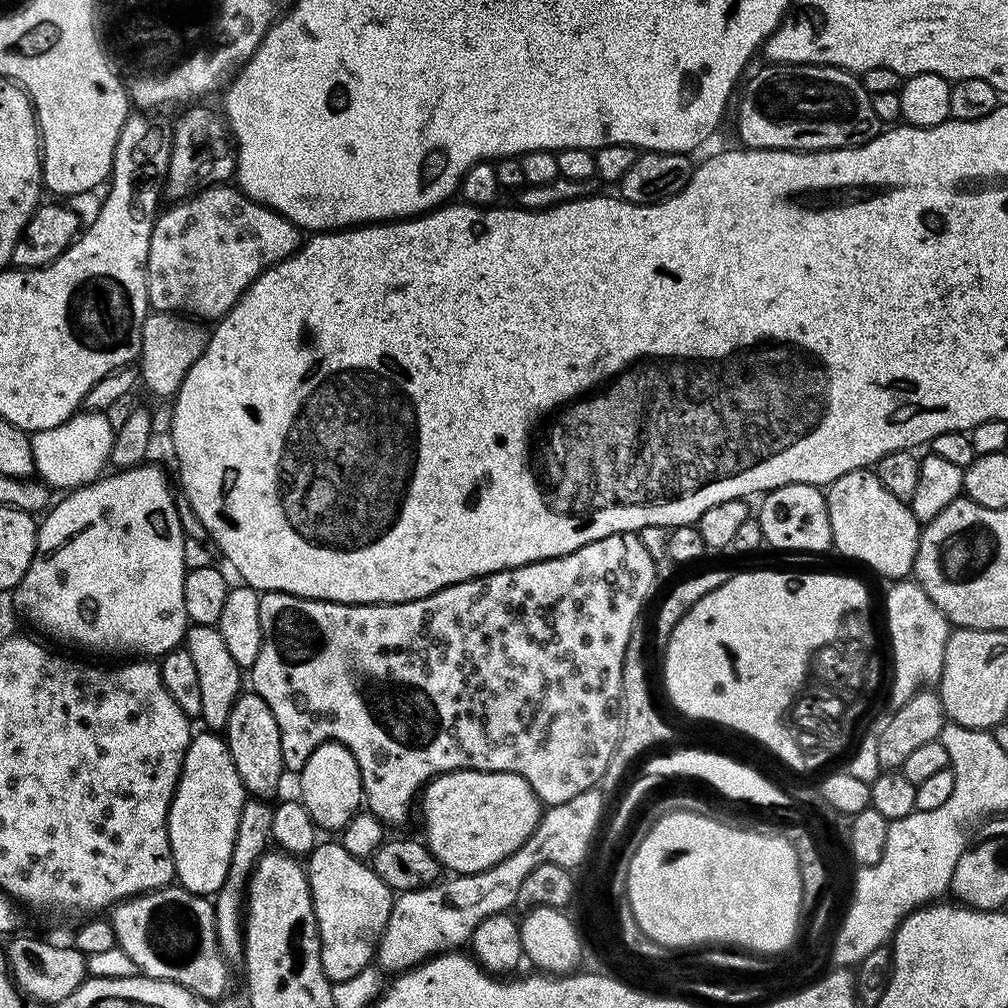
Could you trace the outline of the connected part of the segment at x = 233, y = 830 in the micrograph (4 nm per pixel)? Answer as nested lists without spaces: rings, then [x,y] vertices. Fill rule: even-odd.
[[[212,730],[197,731],[188,743],[180,780],[176,784],[176,793],[172,796],[172,805],[168,811],[168,837],[170,850],[174,854],[174,870],[179,887],[199,896],[215,897],[222,882],[226,882],[226,874],[230,870],[234,837],[238,834],[238,818],[242,814],[245,799],[242,778],[238,778],[238,770],[234,766],[227,739]]]

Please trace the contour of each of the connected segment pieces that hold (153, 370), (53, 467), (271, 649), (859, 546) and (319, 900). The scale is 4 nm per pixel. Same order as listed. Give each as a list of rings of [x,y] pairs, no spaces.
[[[178,312],[149,313],[143,322],[142,350],[138,361],[141,385],[145,385],[158,398],[175,397],[186,374],[190,374],[190,366],[194,366],[194,362],[202,358],[209,335],[209,329],[199,319],[189,318]]]
[[[80,410],[75,416],[50,430],[31,433],[32,457],[38,461],[39,479],[53,490],[83,488],[100,479],[109,467],[112,455],[114,424],[108,419],[103,412]]]
[[[619,532],[613,536],[607,536],[601,540],[590,542],[578,550],[574,550],[565,556],[555,556],[549,560],[539,560],[533,564],[524,564],[520,568],[507,568],[501,572],[491,572],[488,576],[480,576],[476,580],[467,580],[461,584],[455,584],[449,588],[438,590],[421,600],[407,600],[401,604],[335,604],[329,600],[307,600],[294,594],[285,592],[266,592],[260,598],[260,617],[262,618],[262,650],[258,650],[258,662],[250,670],[252,676],[251,691],[258,693],[262,702],[270,706],[274,719],[278,722],[278,734],[282,738],[282,762],[289,773],[298,774],[306,766],[310,754],[318,750],[318,746],[323,744],[341,744],[354,754],[354,762],[358,762],[358,770],[362,778],[364,794],[363,803],[367,811],[373,812],[386,826],[392,824],[404,824],[408,820],[408,815],[413,815],[414,805],[421,795],[422,789],[428,781],[433,780],[436,776],[441,776],[443,772],[509,772],[518,774],[530,782],[530,786],[538,794],[542,794],[542,800],[545,805],[560,804],[569,802],[570,798],[575,798],[578,794],[588,789],[595,789],[600,780],[606,774],[606,766],[610,766],[610,758],[616,749],[616,743],[620,740],[620,729],[622,727],[622,705],[620,695],[622,694],[622,662],[626,658],[626,646],[630,642],[630,630],[641,619],[640,611],[644,608],[644,603],[648,600],[648,595],[652,592],[652,587],[656,584],[656,572],[658,565],[646,554],[646,546],[642,546],[639,535],[634,532]]]
[[[859,468],[850,474],[842,474],[842,478],[827,485],[826,499],[835,551],[873,568],[880,576],[889,576],[892,582],[913,575],[921,521],[914,518],[905,501],[894,498],[894,494],[878,482],[875,471]]]
[[[339,842],[317,843],[306,857],[306,867],[320,935],[322,970],[333,982],[354,978],[373,963],[390,918],[394,893],[378,878],[371,863],[350,854]]]

